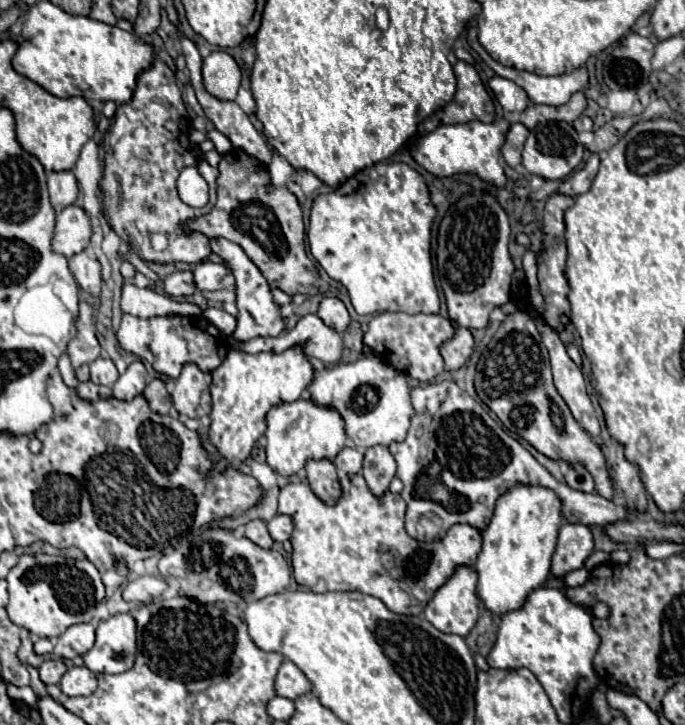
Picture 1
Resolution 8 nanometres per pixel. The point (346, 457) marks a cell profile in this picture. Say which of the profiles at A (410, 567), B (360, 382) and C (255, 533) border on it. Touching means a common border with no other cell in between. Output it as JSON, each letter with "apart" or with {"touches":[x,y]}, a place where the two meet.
{"A":{"touches":[349,473]},"B":{"touches":[356,447]},"C":"apart"}

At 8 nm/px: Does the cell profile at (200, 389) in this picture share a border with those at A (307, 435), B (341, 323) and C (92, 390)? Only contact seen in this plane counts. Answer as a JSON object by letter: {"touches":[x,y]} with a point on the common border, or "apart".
{"A":"apart","B":"apart","C":"apart"}

